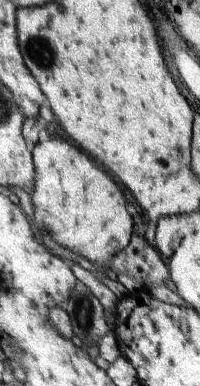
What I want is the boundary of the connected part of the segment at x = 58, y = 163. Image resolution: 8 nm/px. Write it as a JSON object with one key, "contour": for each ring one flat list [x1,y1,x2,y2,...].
{"contour":[[64,139,38,142,32,155,35,183,29,194,35,211,33,219,57,245,77,253,94,266,105,267,109,259,129,245,134,235,133,218,125,208,121,189,85,151]]}

